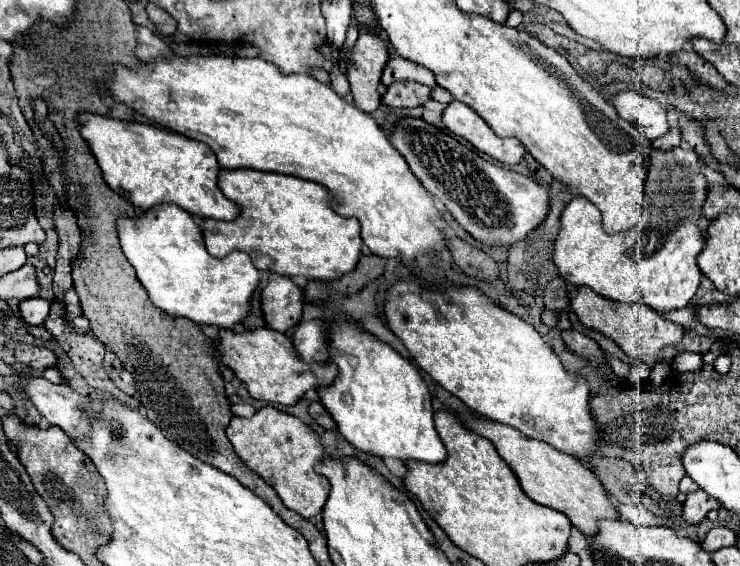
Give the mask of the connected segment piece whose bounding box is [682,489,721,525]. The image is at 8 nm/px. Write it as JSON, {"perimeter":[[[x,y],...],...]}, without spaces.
{"perimeter":[[[702,489],[696,491],[696,493],[690,493],[682,505],[682,517],[692,523],[692,525],[698,525],[706,513],[712,510],[718,510],[720,508],[720,503],[716,501],[713,497],[708,497]]]}

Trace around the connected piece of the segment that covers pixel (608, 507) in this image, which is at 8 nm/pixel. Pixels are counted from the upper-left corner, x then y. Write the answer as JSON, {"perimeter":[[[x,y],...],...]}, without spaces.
{"perimeter":[[[462,417],[462,421],[466,423],[466,427],[490,439],[496,445],[500,457],[512,467],[524,493],[532,501],[544,507],[562,511],[570,519],[572,527],[580,529],[586,537],[594,537],[594,533],[598,533],[600,519],[620,519],[618,509],[610,501],[610,495],[604,491],[602,483],[592,473],[592,469],[586,467],[580,459],[570,457],[544,441],[530,439],[524,433],[516,431],[514,427],[508,427],[502,423],[494,423],[488,419],[476,419],[476,417]]]}

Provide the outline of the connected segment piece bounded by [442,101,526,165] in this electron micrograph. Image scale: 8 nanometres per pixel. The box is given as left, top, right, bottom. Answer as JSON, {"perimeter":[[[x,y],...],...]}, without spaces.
{"perimeter":[[[452,101],[442,115],[442,125],[450,129],[454,135],[464,137],[472,143],[478,151],[486,153],[488,157],[504,163],[516,165],[522,161],[526,147],[518,139],[502,139],[498,137],[484,119],[480,119],[468,105],[460,101]]]}

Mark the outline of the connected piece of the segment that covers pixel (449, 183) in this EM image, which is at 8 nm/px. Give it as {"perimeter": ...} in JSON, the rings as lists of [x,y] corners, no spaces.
{"perimeter":[[[402,119],[390,141],[426,191],[440,199],[476,241],[488,247],[510,247],[516,245],[516,241],[524,241],[524,237],[548,215],[548,191],[542,185],[482,159],[448,133],[422,119]]]}

